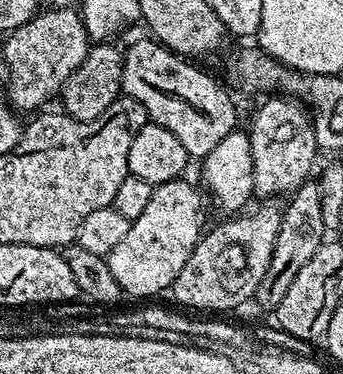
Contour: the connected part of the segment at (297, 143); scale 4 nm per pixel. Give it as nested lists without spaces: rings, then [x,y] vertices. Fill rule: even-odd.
[[[271,96],[268,102],[263,102],[259,106],[259,111],[255,114],[255,119],[251,122],[249,133],[251,135],[251,147],[253,148],[253,170],[255,176],[255,194],[263,197],[263,200],[275,200],[278,194],[290,196],[295,190],[312,177],[311,169],[315,166],[315,154],[317,147],[315,144],[315,124],[308,107],[304,103],[291,96]]]

